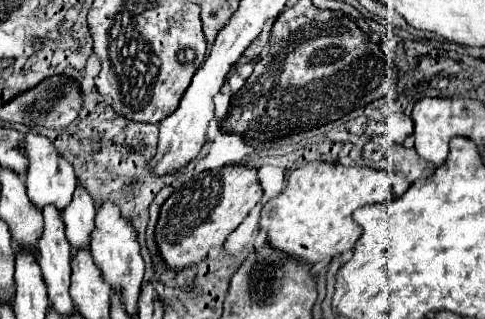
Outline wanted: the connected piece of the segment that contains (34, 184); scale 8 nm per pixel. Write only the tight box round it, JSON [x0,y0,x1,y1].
[24,133,76,211]

